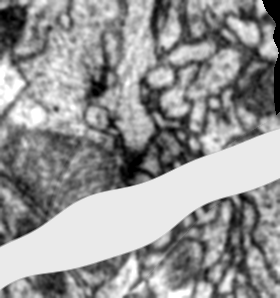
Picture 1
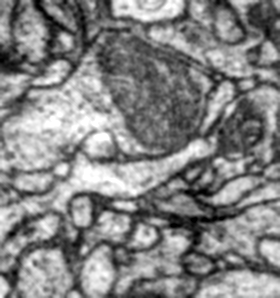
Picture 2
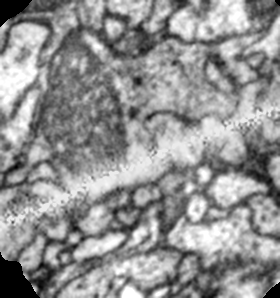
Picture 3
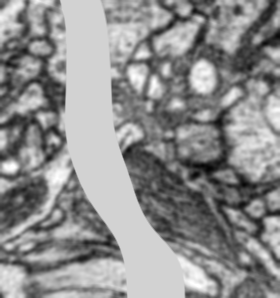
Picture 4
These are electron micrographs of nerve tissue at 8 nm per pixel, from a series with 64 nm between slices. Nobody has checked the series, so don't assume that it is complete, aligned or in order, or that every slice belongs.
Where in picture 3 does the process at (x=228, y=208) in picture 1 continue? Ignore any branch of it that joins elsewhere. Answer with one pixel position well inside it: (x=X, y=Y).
(x=100, y=217)

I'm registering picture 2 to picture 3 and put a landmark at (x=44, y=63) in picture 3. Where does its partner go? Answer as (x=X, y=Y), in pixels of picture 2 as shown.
(x=139, y=26)

